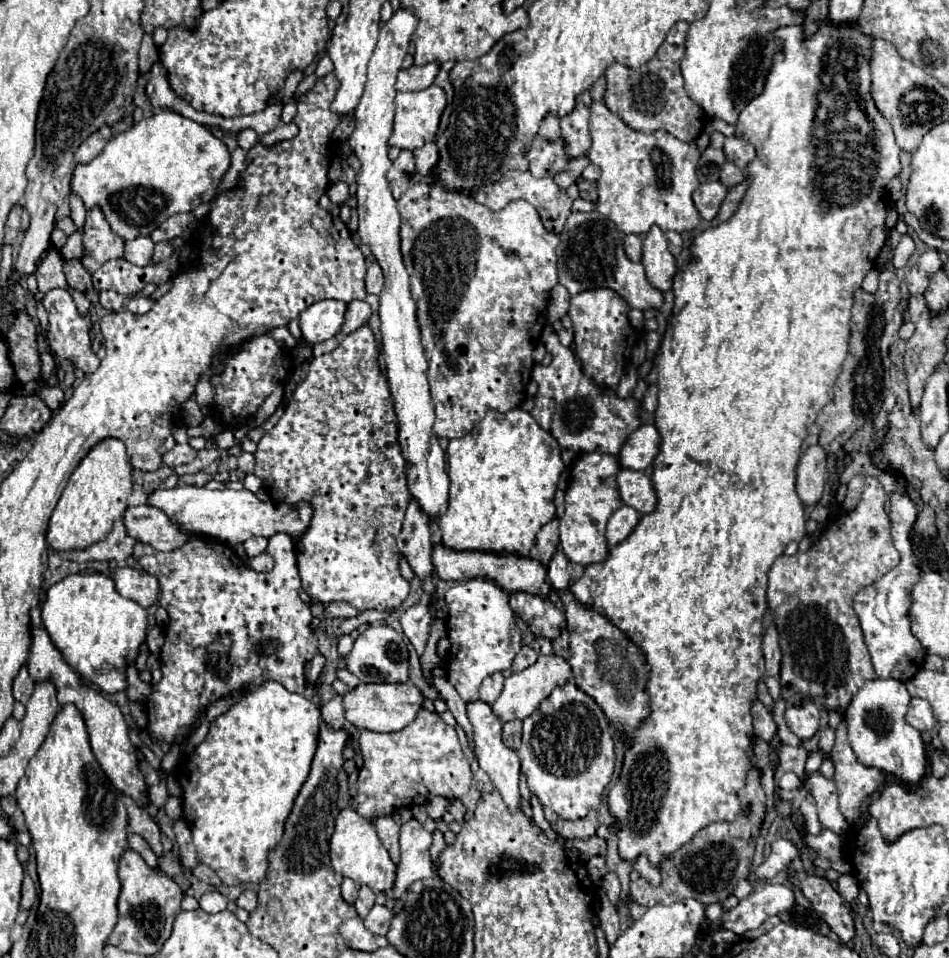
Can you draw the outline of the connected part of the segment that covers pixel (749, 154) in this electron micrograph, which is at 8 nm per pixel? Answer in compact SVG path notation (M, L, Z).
M726 137L724 153L726 153L726 159L736 163L742 171L756 157L756 149L744 137Z

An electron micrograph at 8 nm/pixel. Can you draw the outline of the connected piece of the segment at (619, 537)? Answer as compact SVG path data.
M622 505L618 511L612 513L612 517L608 519L608 527L606 527L606 541L610 547L622 543L632 529L636 527L636 523L640 521L640 513L628 505Z

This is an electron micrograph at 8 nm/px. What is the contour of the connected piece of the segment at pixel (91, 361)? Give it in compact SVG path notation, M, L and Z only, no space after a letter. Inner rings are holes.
M52 289L46 293L44 297L44 307L48 311L50 317L50 327L48 327L48 343L50 343L50 351L58 357L58 359L70 359L74 363L74 367L82 369L86 375L96 371L96 367L100 365L100 359L94 355L92 347L90 347L90 319L88 315L80 315L76 311L74 299L70 297L70 293L66 289Z

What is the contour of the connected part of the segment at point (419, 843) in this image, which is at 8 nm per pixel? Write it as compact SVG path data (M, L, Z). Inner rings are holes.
M416 819L402 825L402 831L400 831L402 857L400 857L400 863L398 863L394 889L390 891L388 901L386 901L386 905L390 909L394 907L394 899L404 901L404 891L414 881L424 879L424 877L434 877L432 859L430 859L430 853L428 853L430 845L432 845L432 835L428 831L424 831L422 825Z

